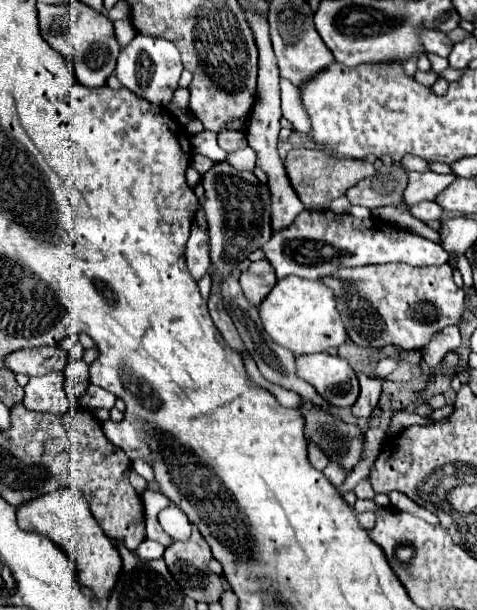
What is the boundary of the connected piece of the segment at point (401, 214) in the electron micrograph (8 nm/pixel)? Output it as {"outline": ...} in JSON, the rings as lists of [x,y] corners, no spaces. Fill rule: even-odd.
{"outline":[[[407,206],[377,208],[377,210],[373,210],[373,214],[377,214],[377,216],[379,216],[381,220],[385,220],[385,222],[395,222],[395,224],[401,226],[401,228],[413,230],[413,232],[417,232],[417,234],[421,234],[421,236],[425,236],[425,238],[437,242],[437,244],[441,244],[441,238],[437,236],[437,232],[431,230],[431,228],[429,228],[427,224],[423,224],[421,220],[417,220],[415,216],[411,216],[411,212],[409,212]]]}

